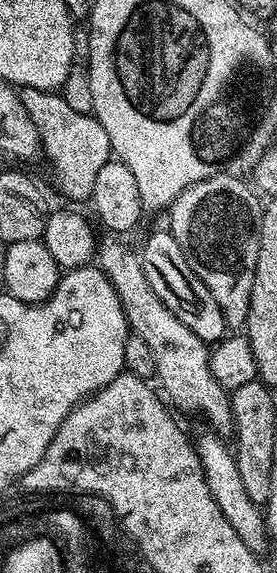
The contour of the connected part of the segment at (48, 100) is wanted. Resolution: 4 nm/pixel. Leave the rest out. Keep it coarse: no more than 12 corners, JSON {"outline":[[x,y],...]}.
{"outline":[[22,89],[66,197],[89,202],[108,131],[61,92]]}

